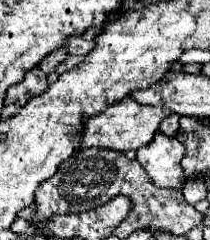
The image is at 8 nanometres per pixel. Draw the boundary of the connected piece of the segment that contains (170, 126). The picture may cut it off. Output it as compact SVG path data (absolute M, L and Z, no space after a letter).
M171 113L169 117L165 117L165 119L161 121L159 129L161 129L161 133L173 137L173 135L177 133L177 129L179 129L179 115L173 115L173 113Z

